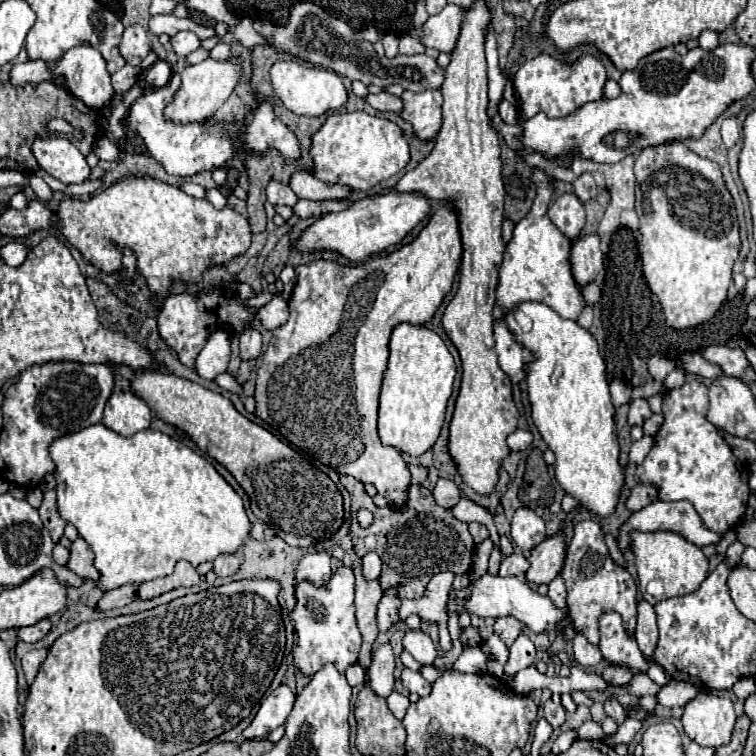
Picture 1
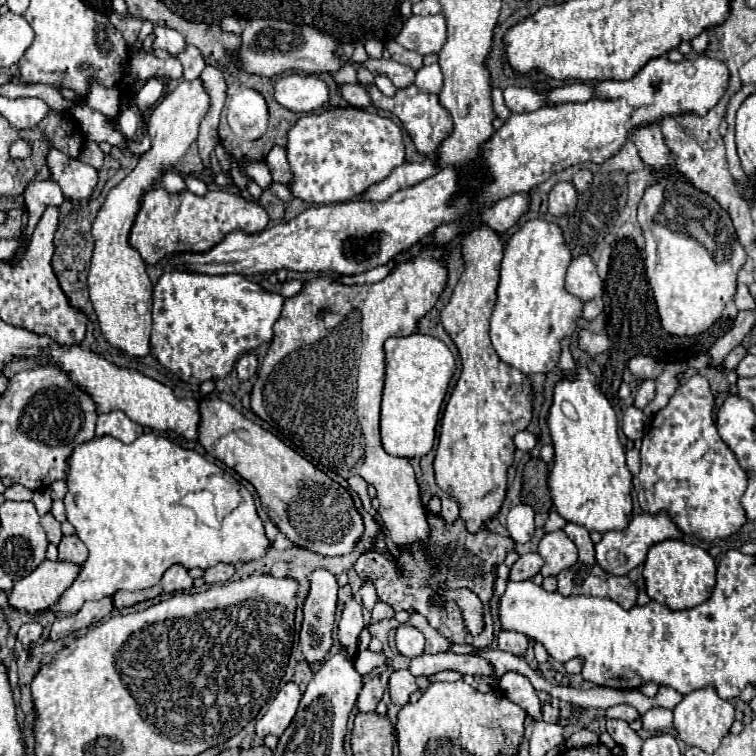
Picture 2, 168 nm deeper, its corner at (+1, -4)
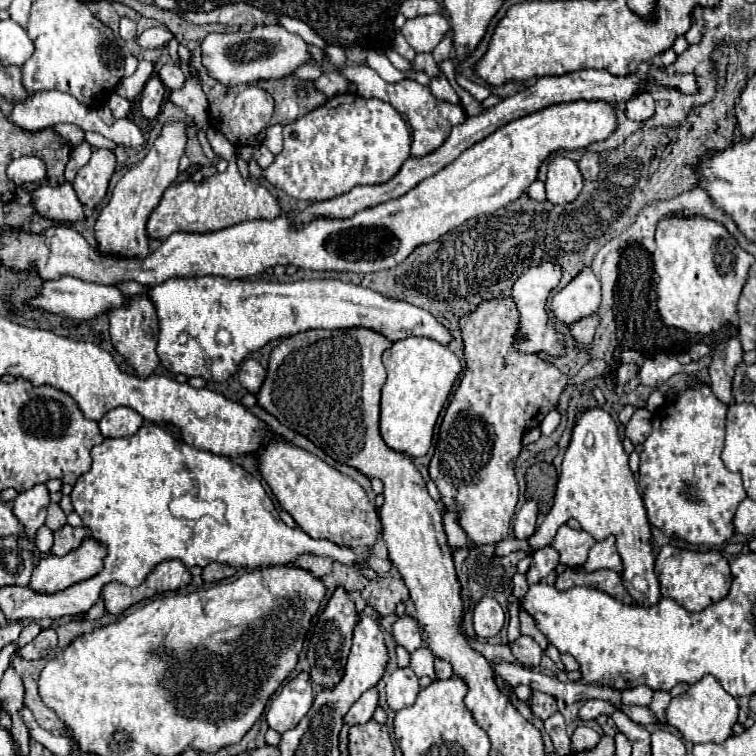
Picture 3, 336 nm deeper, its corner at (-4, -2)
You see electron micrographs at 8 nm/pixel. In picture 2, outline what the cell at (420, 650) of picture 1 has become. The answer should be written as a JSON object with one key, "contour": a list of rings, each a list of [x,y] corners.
{"contour":[[[401,624],[397,628],[395,644],[397,644],[399,654],[403,654],[407,658],[415,658],[415,656],[421,656],[425,652],[425,638],[423,638],[423,634],[417,628],[413,628],[411,624]]]}

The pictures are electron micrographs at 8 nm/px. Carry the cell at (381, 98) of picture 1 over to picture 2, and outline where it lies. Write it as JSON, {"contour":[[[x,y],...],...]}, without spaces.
{"contour":[[[345,84],[345,86],[339,86],[339,92],[341,92],[341,96],[343,96],[351,106],[369,108],[369,106],[373,104],[369,92],[367,92],[361,84]]]}

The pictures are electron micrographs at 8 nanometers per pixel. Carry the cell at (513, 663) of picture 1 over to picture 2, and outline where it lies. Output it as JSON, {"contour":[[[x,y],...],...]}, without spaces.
{"contour":[[[505,672],[503,678],[499,680],[499,688],[511,702],[521,706],[531,718],[541,720],[541,702],[537,698],[537,690],[533,688],[527,676],[519,672]]]}

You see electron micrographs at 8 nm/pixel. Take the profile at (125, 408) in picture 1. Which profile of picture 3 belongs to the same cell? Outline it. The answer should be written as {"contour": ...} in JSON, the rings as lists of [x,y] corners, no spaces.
{"contour":[[[120,406],[120,408],[110,410],[100,420],[100,432],[110,438],[122,438],[122,436],[136,434],[138,428],[142,426],[142,422],[144,422],[144,418],[136,410]]]}

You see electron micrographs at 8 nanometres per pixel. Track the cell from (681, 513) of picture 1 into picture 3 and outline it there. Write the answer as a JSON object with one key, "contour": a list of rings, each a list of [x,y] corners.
{"contour":[[[606,538],[602,542],[596,542],[588,554],[588,560],[584,564],[586,572],[596,572],[596,570],[614,570],[622,572],[622,560],[618,556],[618,550],[614,546],[614,538]]]}

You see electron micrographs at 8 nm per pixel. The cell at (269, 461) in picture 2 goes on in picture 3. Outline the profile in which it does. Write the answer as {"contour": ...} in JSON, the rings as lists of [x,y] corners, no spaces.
{"contour":[[[272,440],[258,452],[260,472],[280,506],[312,538],[330,538],[338,546],[372,548],[380,536],[380,518],[358,482],[338,472],[318,456],[284,440]]]}

